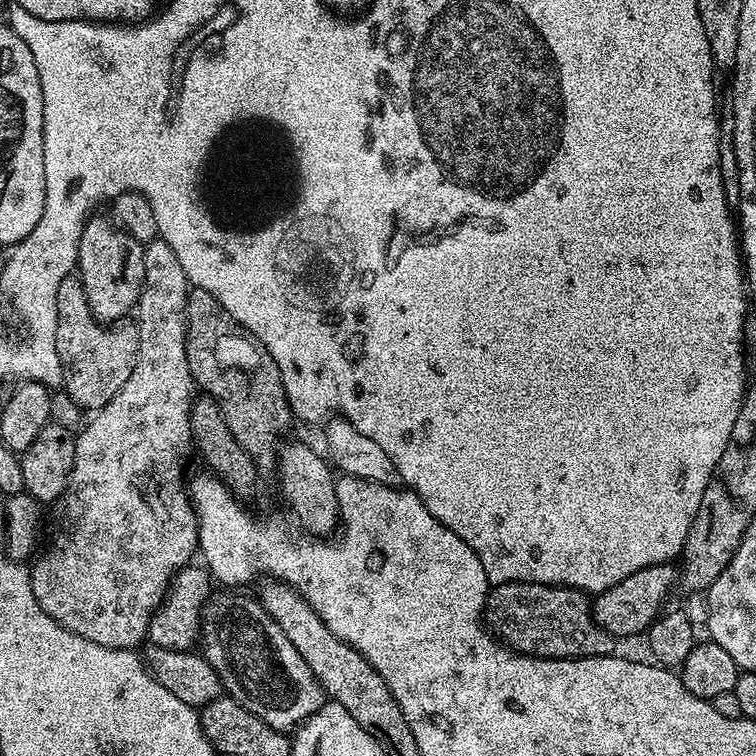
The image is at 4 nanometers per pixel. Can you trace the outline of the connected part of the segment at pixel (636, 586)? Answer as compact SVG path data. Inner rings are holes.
M671 563L655 564L646 570L638 570L638 574L630 574L630 578L622 578L618 586L610 586L610 590L599 593L592 600L592 616L614 638L620 636L636 636L647 633L657 616L661 615L664 603L672 592L672 583L677 583L678 572L672 569Z

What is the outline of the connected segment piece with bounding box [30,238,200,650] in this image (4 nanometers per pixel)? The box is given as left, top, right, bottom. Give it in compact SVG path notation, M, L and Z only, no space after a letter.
M154 239L151 241L151 243L145 245L143 265L146 266L146 278L144 279L143 293L140 295L140 300L136 307L136 325L139 330L140 344L139 358L136 360L136 366L131 372L130 378L127 379L126 385L122 386L122 390L120 390L118 394L116 394L114 398L112 398L110 402L106 404L106 406L97 409L97 412L95 415L93 415L96 417L94 417L93 420L90 421L84 429L79 429L76 438L76 457L74 458L74 470L72 471L71 483L68 485L67 492L65 492L58 501L58 507L60 507L60 509L58 509L56 512L56 537L53 538L52 545L50 545L49 548L45 550L44 557L42 557L36 565L31 565L30 568L32 574L32 589L34 590L35 597L38 598L38 602L42 608L46 610L46 612L50 614L50 616L54 618L60 625L62 625L64 628L71 629L72 632L79 634L79 636L86 638L90 642L98 642L98 646L106 646L107 648L126 648L129 650L139 649L139 644L149 639L148 627L152 622L152 615L157 612L165 596L168 595L168 586L171 584L173 576L175 576L176 573L180 571L180 569L189 567L191 560L188 559L190 559L192 555L194 557L197 555L198 545L200 543L200 525L196 518L196 509L194 507L193 501L190 499L189 489L188 492L186 489L184 489L184 459L187 458L188 451L191 450L192 446L194 448L192 402L196 398L196 393L194 393L194 390L196 391L196 383L192 376L192 371L189 368L189 358L186 352L185 344L185 340L188 335L188 294L190 291L190 285L188 283L188 279L185 276L185 270L183 270L182 264L179 261L177 254L174 253L173 247L162 239Z

